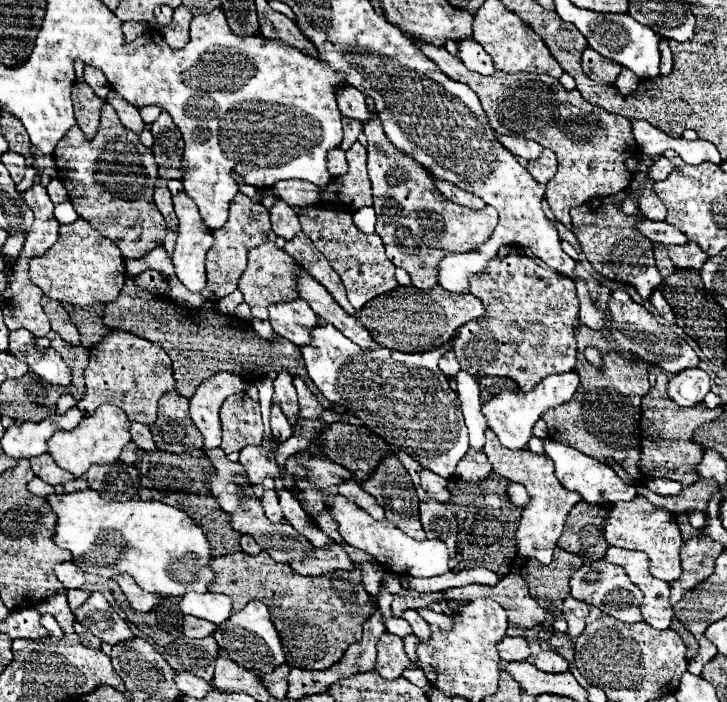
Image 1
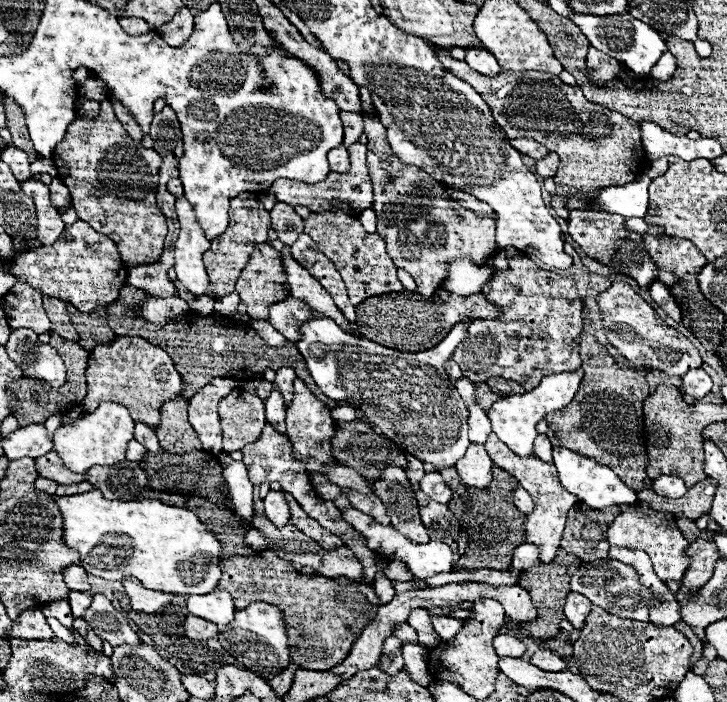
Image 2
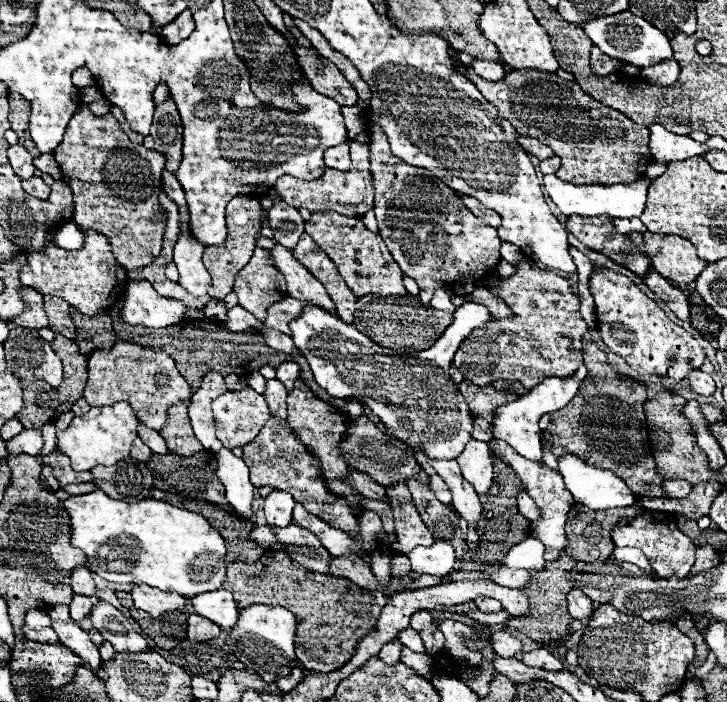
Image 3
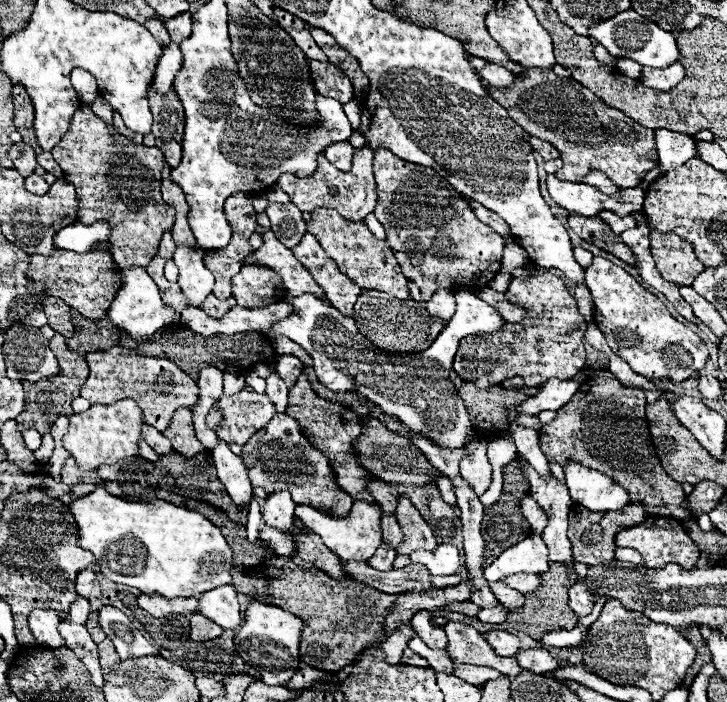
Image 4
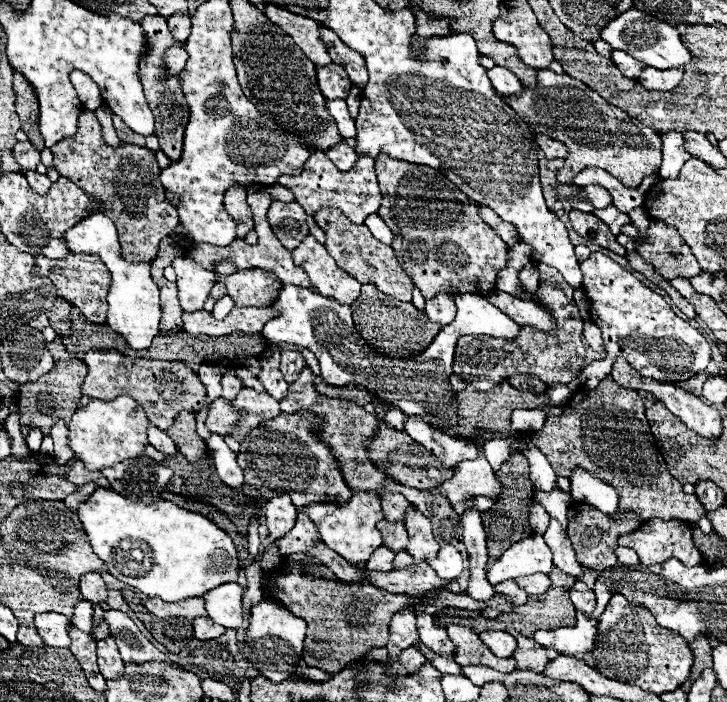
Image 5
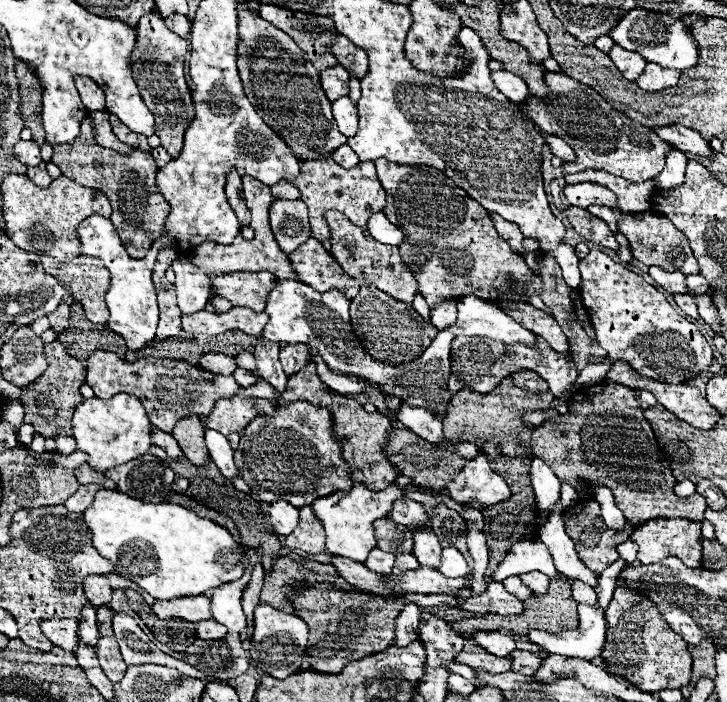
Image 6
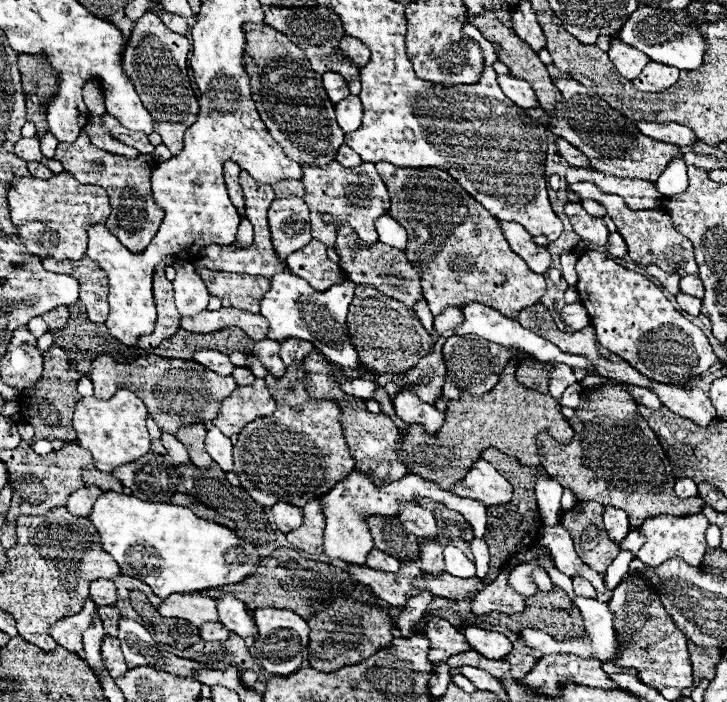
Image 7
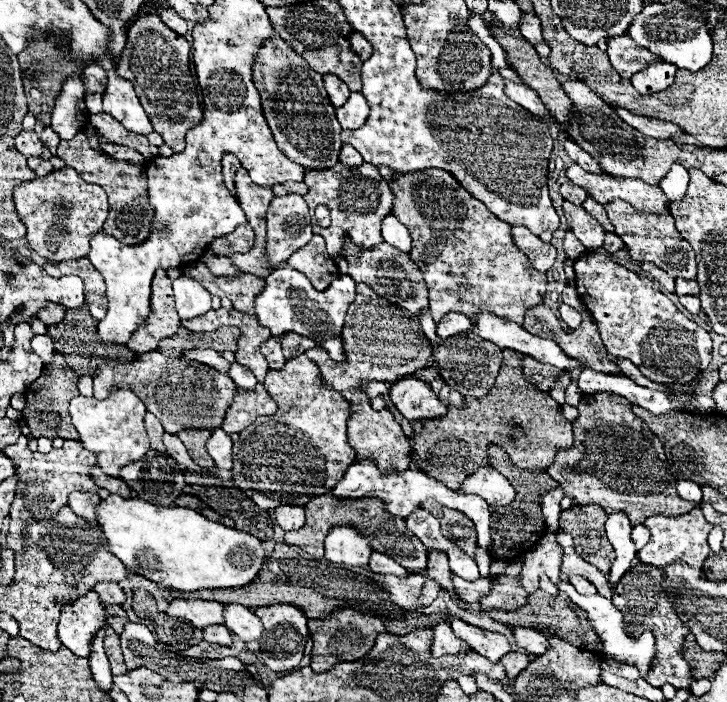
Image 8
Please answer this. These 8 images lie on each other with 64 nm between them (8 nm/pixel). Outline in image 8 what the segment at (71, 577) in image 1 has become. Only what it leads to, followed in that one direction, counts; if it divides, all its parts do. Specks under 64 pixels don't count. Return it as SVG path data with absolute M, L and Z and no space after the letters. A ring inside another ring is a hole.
M100 582L94 586L94 590L100 594L104 604L124 604L126 594L116 582Z

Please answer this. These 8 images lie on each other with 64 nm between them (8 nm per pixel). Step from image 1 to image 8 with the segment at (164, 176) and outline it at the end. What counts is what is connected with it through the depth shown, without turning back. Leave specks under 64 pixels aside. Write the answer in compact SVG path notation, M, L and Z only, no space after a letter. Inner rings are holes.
M156 14L142 16L128 30L126 48L116 64L116 74L132 82L154 130L174 150L184 150L184 136L190 128L200 124L202 108L196 94L196 84L188 66L190 44L184 36L176 36Z

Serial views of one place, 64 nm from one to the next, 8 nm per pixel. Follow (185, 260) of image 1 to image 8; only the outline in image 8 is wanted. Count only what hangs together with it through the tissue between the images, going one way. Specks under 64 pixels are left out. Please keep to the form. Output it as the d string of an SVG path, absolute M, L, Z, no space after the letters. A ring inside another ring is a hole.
M186 276L174 280L174 298L182 320L196 318L212 310L212 294L202 284Z

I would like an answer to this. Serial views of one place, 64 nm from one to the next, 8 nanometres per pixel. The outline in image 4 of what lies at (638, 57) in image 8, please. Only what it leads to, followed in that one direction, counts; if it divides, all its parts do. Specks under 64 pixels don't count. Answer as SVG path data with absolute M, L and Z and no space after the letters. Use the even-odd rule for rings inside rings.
M616 58L616 68L628 78L640 78L642 66L630 58Z

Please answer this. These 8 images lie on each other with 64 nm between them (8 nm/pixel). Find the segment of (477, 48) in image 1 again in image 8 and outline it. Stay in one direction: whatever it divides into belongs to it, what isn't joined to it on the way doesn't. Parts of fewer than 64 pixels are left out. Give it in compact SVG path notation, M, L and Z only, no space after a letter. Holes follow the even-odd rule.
M506 82L506 92L508 92L508 98L514 100L516 104L520 104L522 108L526 108L528 112L540 116L540 118L546 118L550 112L546 110L546 106L540 102L538 94L528 88L526 84L516 84L516 82Z

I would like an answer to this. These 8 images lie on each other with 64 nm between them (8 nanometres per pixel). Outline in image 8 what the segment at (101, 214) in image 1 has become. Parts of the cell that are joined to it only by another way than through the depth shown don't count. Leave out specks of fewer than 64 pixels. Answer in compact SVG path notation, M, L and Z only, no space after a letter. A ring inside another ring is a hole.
M82 130L72 140L62 140L56 156L62 158L66 164L72 164L72 168L76 168L76 172L80 172L84 180L92 184L100 184L104 188L110 202L110 214L104 222L106 234L118 238L124 244L140 244L140 240L148 238L154 212L152 212L152 206L148 204L148 184L146 184L142 164L124 164L124 162L112 160L106 154L94 152Z

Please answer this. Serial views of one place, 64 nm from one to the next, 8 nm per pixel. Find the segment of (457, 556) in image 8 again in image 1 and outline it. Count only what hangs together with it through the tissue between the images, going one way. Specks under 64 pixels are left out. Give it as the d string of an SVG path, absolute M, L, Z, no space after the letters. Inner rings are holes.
M338 494L332 500L328 500L326 506L332 510L344 542L352 544L358 550L368 552L378 562L386 564L388 568L396 570L398 574L416 576L416 578L432 578L432 576L440 576L450 570L448 568L450 556L448 556L448 548L444 542L440 542L440 540L422 540L422 542L412 540L404 532L400 532L396 526L392 526L392 522L374 520L362 508L358 508L354 502L350 502Z

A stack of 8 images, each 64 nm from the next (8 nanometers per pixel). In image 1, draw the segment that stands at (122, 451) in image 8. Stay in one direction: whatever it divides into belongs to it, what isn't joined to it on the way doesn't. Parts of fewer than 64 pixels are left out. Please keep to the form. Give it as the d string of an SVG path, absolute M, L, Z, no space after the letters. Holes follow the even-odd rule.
M102 404L92 416L84 416L82 422L74 430L58 430L48 440L48 454L60 464L60 468L72 472L74 476L82 476L92 464L114 464L118 462L118 456L122 448L130 442L130 420L128 416L112 406Z

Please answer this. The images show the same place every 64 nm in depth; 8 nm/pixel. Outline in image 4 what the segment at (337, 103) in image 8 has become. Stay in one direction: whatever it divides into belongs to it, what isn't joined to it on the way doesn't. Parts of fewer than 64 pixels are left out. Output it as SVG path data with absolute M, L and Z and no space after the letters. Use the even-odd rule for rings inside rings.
M310 60L310 66L312 66L312 78L318 94L340 100L342 104L346 104L354 96L350 80L338 66L318 60Z

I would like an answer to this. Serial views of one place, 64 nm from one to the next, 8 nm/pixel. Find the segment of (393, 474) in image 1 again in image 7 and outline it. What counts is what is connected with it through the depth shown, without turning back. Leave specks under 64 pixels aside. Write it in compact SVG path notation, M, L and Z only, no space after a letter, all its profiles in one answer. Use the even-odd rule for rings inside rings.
M420 542L422 546L422 554L420 554L420 562L422 562L422 570L430 572L430 574L444 574L444 556L442 556L442 544L438 542Z

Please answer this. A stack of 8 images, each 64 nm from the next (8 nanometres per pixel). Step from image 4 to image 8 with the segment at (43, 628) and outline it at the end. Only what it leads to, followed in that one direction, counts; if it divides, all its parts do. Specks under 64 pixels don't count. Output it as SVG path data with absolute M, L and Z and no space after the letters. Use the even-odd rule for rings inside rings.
M90 590L74 602L62 604L58 638L64 648L80 658L90 656L90 644L100 628L108 624L108 612L100 602L100 596Z

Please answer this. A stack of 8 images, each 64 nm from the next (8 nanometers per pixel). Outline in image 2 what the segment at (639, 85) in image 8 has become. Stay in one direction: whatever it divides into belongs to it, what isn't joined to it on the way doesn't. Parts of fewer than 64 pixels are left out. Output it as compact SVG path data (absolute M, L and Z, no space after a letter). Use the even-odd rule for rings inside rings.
M664 52L664 56L656 62L656 66L650 70L648 76L654 80L660 80L660 82L668 82L668 80L672 80L674 70L676 70L674 56L670 52Z

